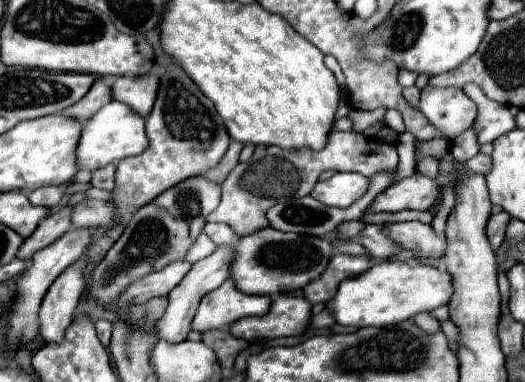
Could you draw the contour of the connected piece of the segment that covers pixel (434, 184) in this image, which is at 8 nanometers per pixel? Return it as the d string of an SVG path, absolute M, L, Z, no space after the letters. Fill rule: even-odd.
M416 172L414 176L402 178L400 182L392 184L388 190L378 194L378 198L366 208L364 214L400 212L404 208L430 210L432 204L438 202L438 194L440 194L438 180L432 180Z

